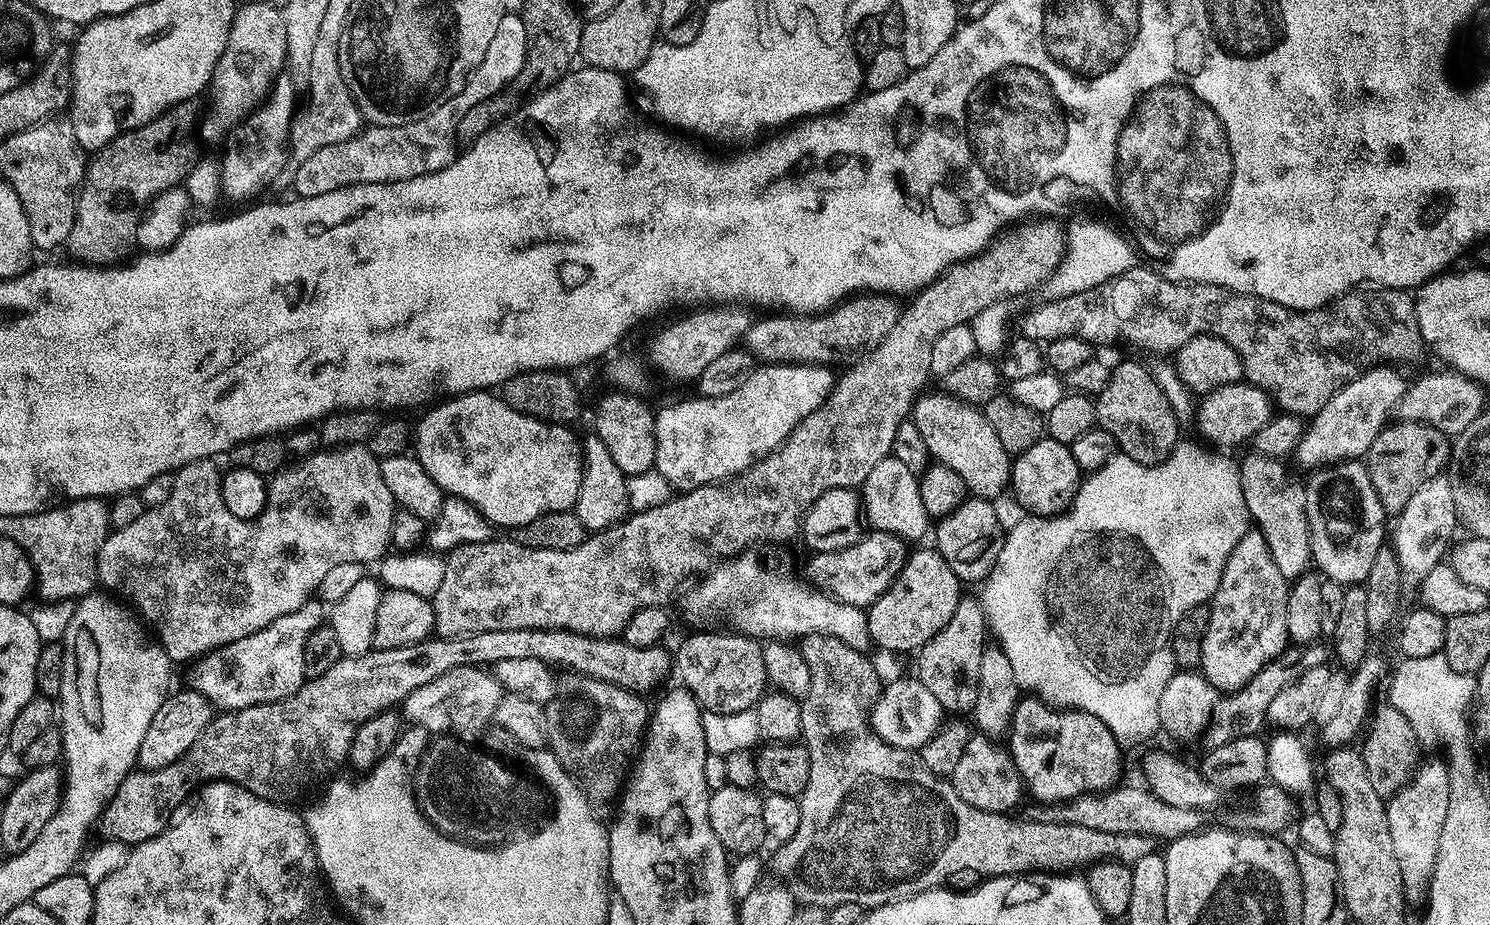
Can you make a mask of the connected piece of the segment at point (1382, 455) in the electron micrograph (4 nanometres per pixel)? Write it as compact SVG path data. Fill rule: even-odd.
M1401 419L1400 424L1396 423L1389 423L1380 431L1366 457L1370 482L1374 482L1374 490L1388 514L1400 513L1418 486L1441 475L1450 459L1449 437L1434 426L1420 420Z

